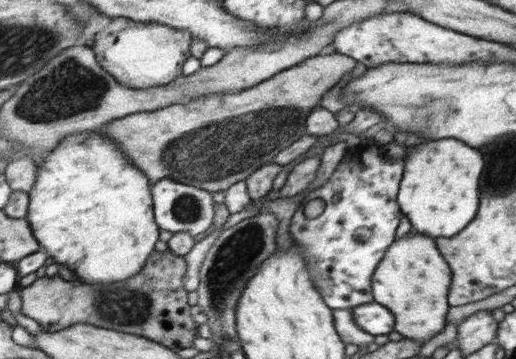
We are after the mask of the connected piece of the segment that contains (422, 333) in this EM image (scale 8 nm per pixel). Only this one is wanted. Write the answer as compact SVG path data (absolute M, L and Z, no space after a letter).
M406 233L396 241L396 246L388 250L388 258L383 258L380 270L376 270L376 302L388 306L396 314L396 332L412 340L430 340L436 336L448 314L448 290L452 282L452 272L446 260L440 256L432 238L422 234Z

